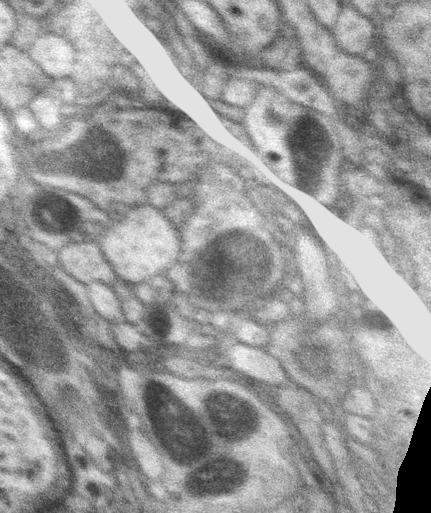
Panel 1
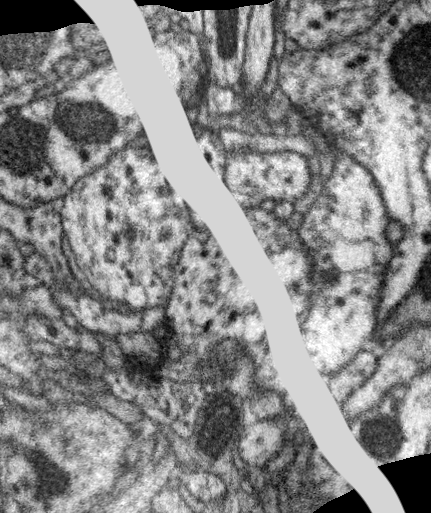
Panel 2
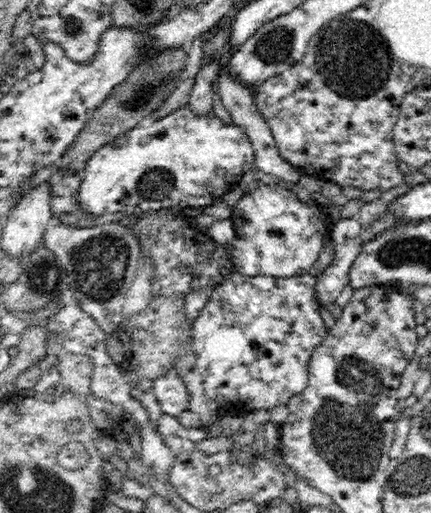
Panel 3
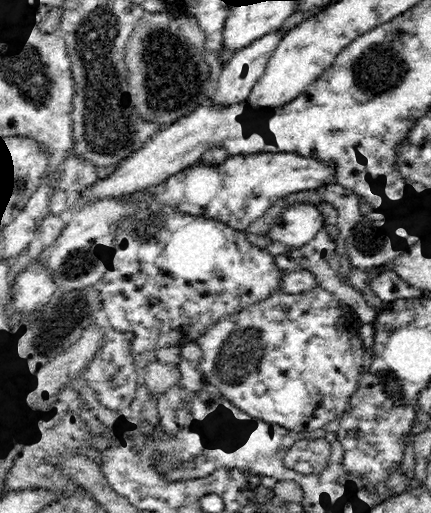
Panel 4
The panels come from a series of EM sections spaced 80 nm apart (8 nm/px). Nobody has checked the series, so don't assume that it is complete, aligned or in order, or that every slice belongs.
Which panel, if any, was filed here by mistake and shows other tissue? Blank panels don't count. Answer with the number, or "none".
1

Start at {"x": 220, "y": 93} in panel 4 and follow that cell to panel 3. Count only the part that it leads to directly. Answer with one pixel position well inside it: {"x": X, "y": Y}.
{"x": 254, "y": 14}

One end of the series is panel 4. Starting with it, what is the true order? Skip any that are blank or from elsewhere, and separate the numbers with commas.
4, 2, 3

